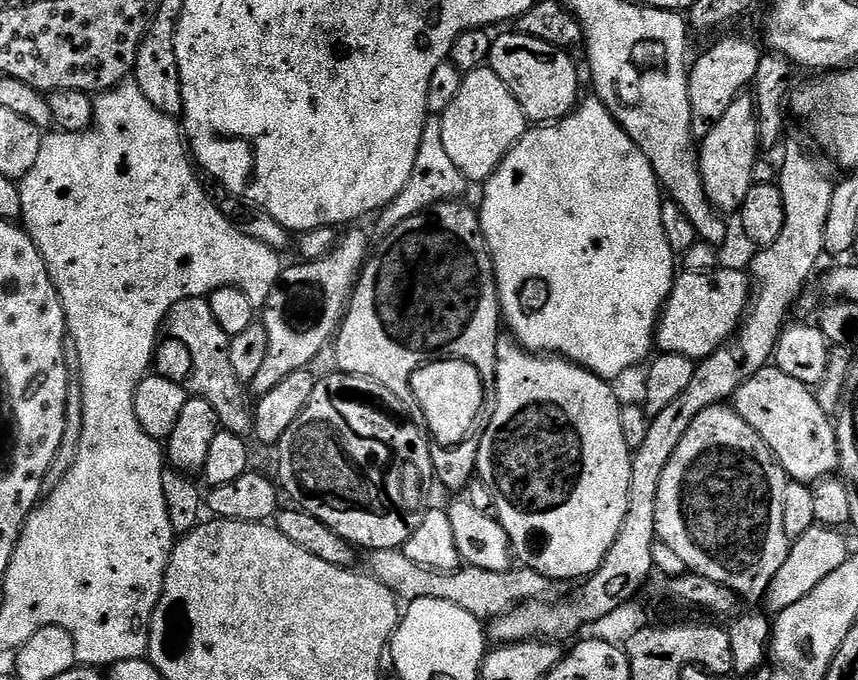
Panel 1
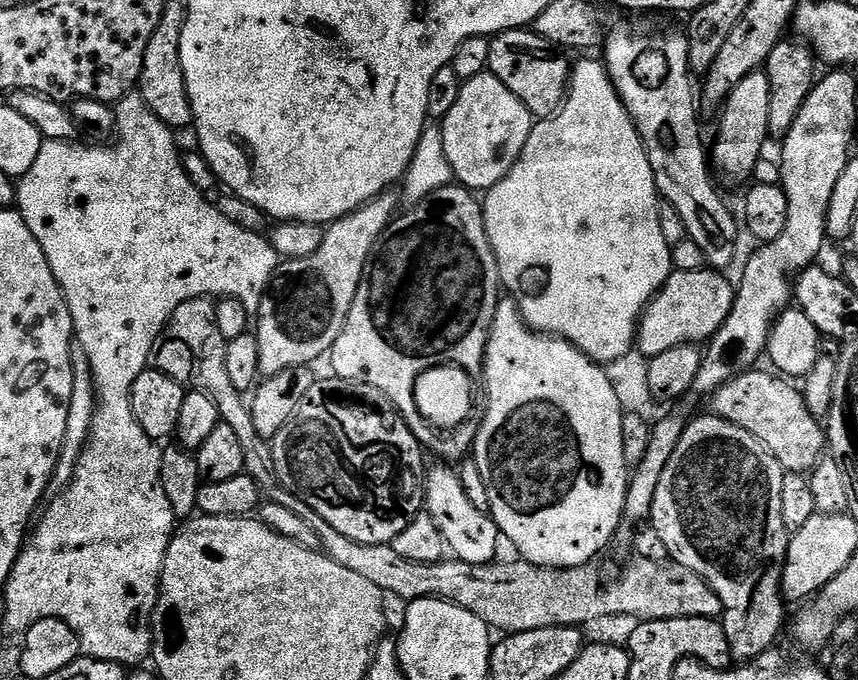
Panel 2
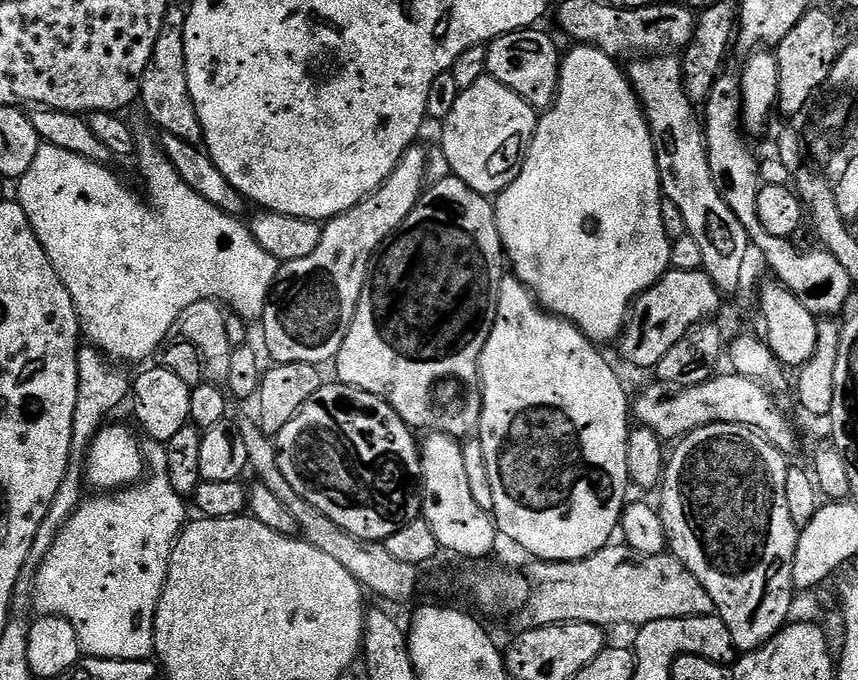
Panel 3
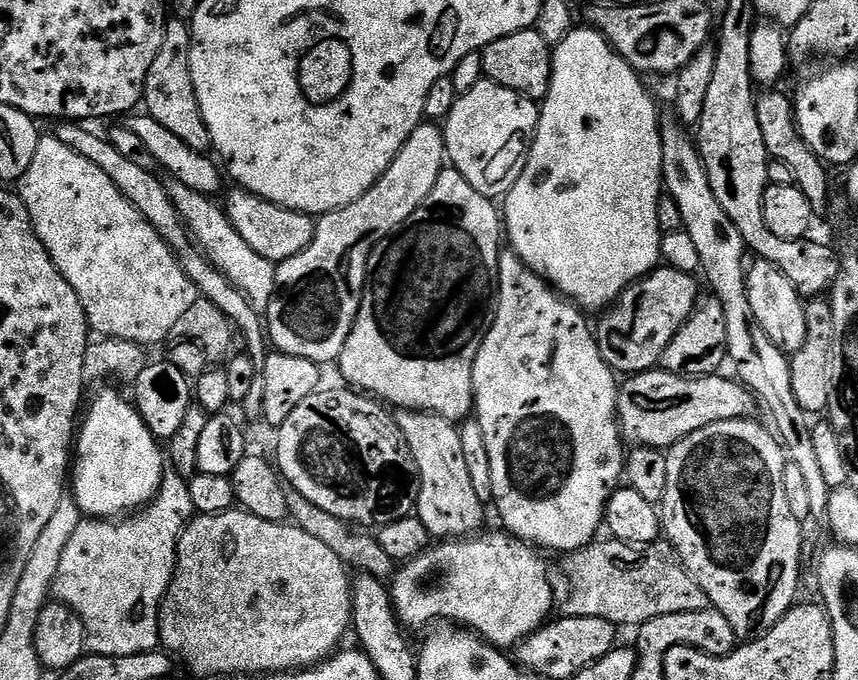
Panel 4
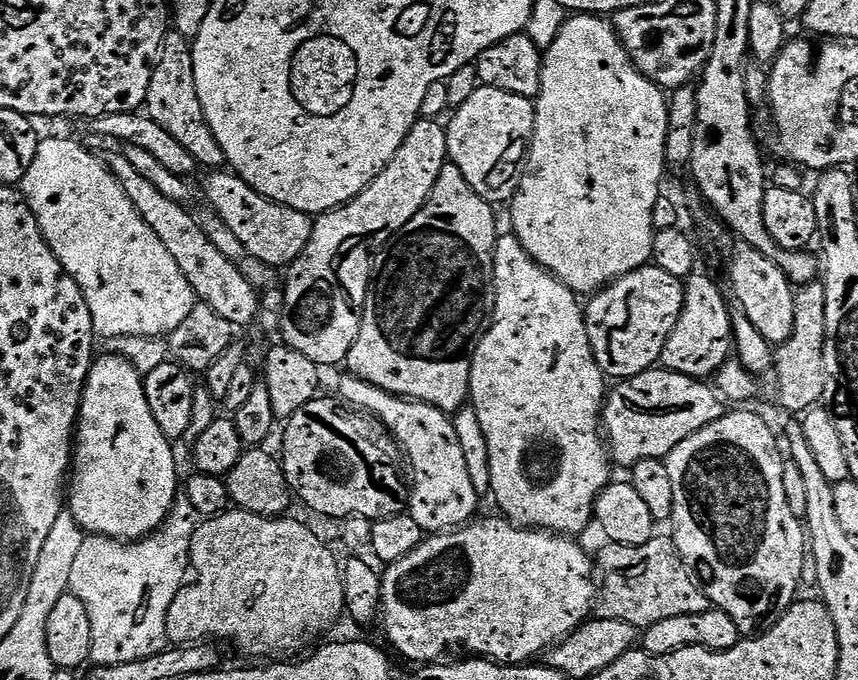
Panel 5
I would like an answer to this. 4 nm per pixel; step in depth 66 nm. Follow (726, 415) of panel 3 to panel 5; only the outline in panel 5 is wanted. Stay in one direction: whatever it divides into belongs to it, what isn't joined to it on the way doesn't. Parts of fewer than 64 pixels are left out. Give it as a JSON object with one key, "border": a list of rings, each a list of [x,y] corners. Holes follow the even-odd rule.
{"border":[[[663,366],[647,368],[634,378],[619,381],[615,387],[604,402],[602,432],[611,459],[624,470],[646,458],[664,460],[678,442],[698,434],[698,430],[722,418],[726,411],[725,401],[711,383]]]}

